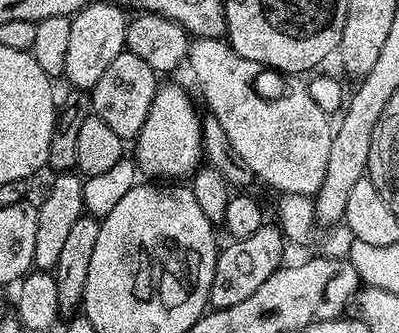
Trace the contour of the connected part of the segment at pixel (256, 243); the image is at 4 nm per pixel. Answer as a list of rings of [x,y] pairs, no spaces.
[[[265,222],[250,238],[232,240],[228,245],[219,249],[214,266],[214,278],[210,282],[209,305],[213,309],[229,308],[238,306],[245,298],[250,298],[270,274],[274,274],[285,263],[284,248],[286,241],[284,233],[280,231],[275,223]]]

